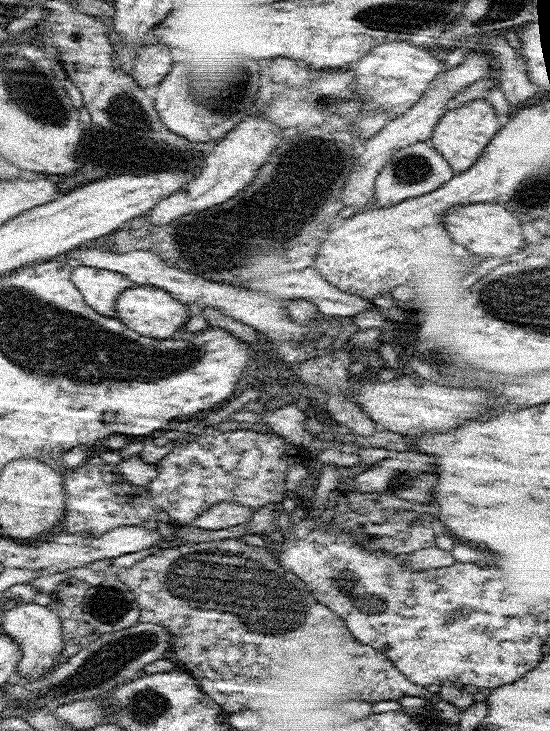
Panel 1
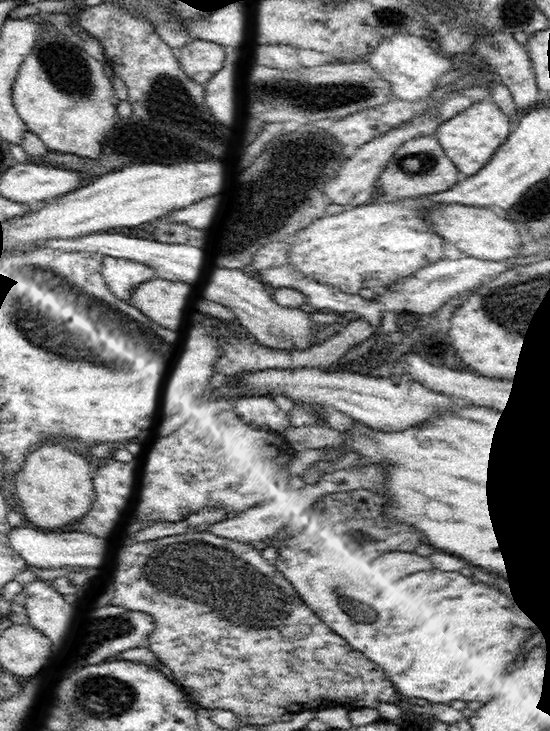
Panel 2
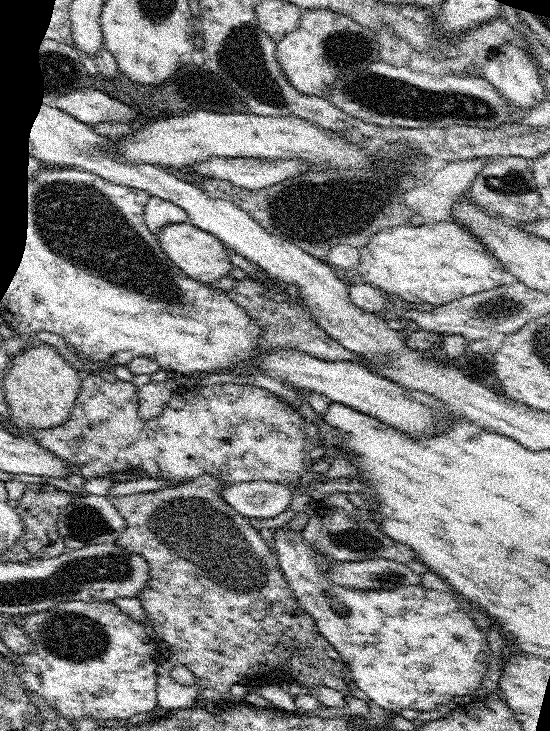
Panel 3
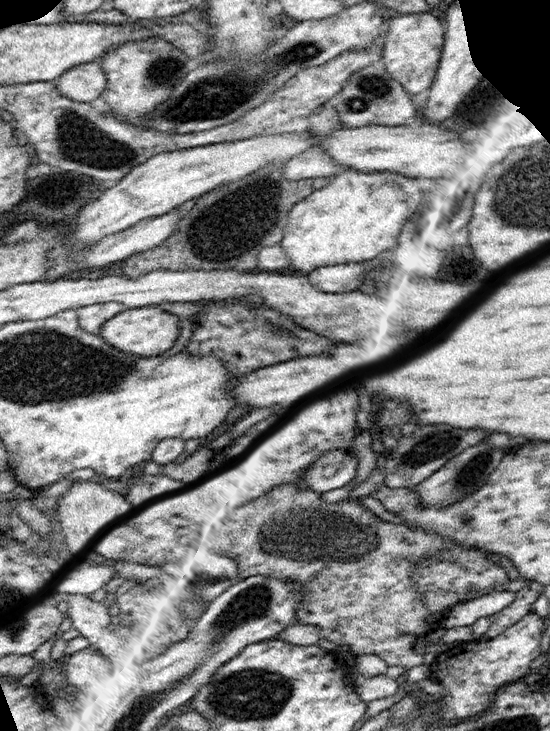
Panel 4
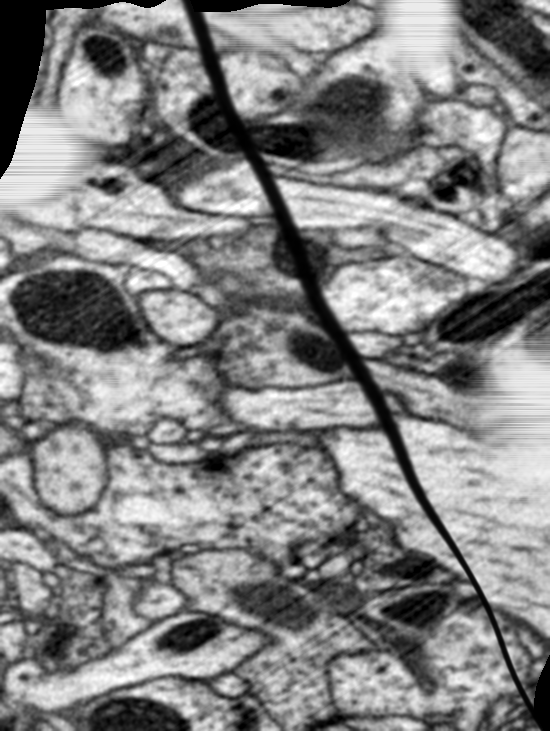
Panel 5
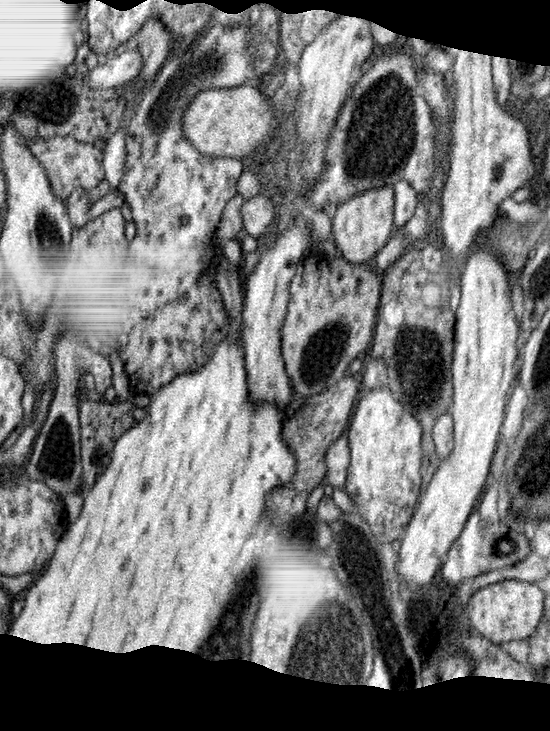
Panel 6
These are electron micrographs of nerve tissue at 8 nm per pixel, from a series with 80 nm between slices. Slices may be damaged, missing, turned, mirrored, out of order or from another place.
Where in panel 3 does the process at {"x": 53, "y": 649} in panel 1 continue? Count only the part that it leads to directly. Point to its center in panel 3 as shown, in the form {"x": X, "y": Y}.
{"x": 2, "y": 527}

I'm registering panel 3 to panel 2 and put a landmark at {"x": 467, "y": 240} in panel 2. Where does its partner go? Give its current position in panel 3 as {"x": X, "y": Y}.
{"x": 530, "y": 273}

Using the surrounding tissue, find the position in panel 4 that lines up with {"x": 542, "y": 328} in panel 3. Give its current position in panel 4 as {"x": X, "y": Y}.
{"x": 491, "y": 197}

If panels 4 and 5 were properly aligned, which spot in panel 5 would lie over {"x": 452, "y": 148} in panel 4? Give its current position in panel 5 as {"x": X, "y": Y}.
{"x": 518, "y": 267}

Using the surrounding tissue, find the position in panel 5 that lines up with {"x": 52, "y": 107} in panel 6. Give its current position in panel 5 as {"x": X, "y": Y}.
{"x": 67, "y": 638}

